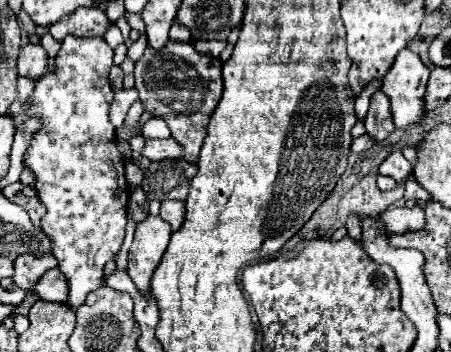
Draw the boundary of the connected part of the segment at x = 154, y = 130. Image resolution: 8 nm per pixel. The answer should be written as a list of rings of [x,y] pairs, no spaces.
[[[151,118],[149,122],[145,122],[143,126],[143,134],[145,138],[169,138],[169,126],[165,126],[165,122],[161,118]]]

